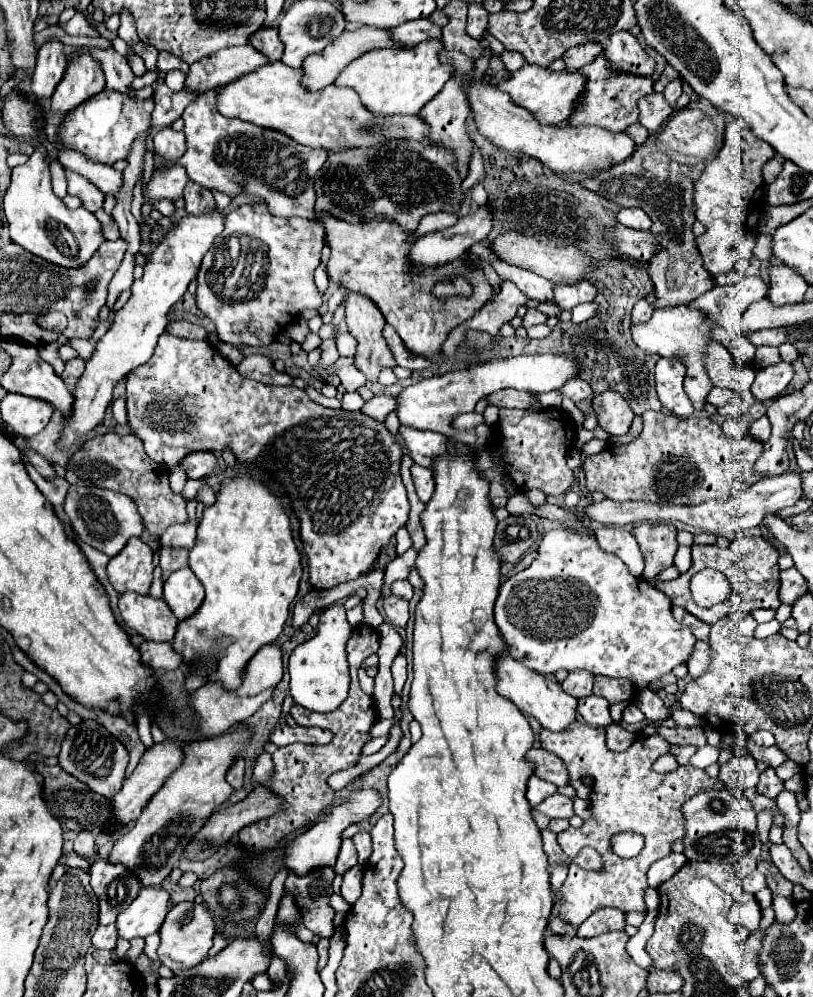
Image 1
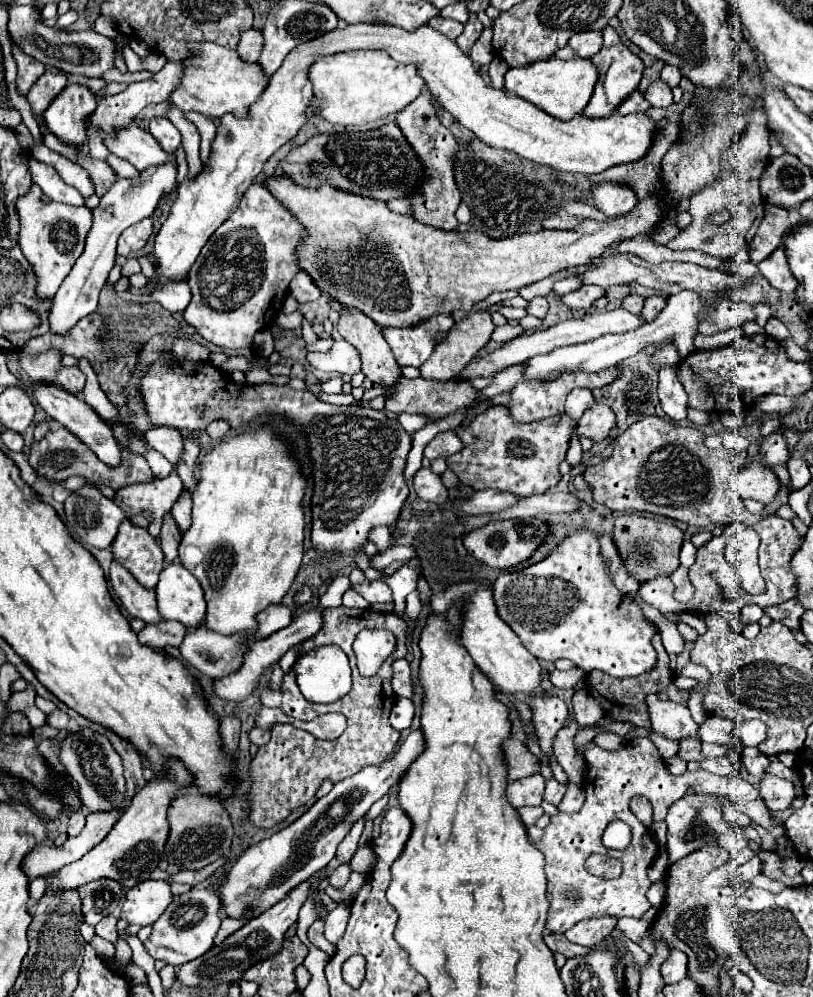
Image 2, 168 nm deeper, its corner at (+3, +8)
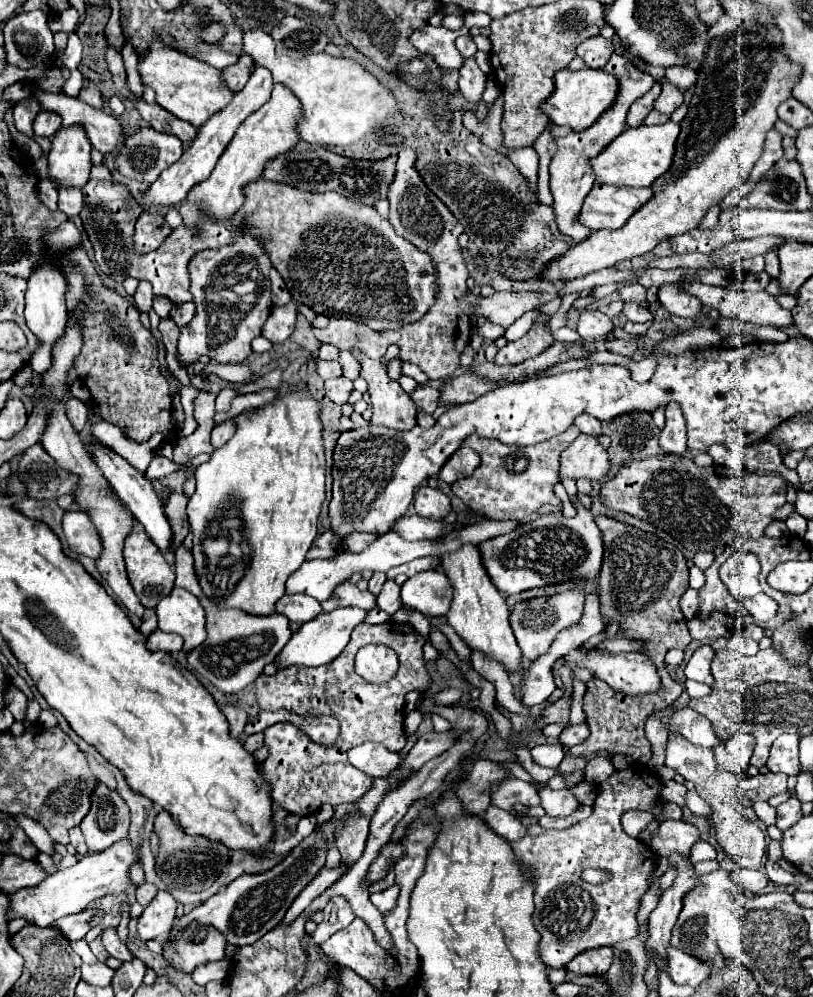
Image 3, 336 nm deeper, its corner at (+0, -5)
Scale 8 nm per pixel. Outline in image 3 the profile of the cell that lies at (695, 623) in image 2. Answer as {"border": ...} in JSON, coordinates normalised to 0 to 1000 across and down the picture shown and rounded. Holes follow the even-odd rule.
{"border":[[[863,647],[854,653],[854,657],[849,659],[844,671],[841,671],[841,677],[846,681],[854,681],[854,683],[861,683],[861,685],[868,685],[873,689],[878,689],[878,679],[873,677],[873,663],[878,659],[878,651],[876,647]]]}

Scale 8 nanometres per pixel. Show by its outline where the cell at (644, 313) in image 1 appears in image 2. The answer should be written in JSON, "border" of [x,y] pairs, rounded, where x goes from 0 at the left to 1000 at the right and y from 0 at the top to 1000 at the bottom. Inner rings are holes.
{"border":[[[774,295],[774,297],[766,299],[766,309],[774,311],[776,315],[786,315],[788,309],[791,309],[791,303],[793,303],[793,299],[788,299],[784,295]]]}

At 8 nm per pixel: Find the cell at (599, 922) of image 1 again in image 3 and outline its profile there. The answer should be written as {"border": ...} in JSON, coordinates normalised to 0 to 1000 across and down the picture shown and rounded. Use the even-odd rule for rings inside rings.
{"border":[[[731,950],[723,954],[711,956],[699,968],[696,972],[711,978],[723,978],[723,976],[745,976],[750,972],[755,960],[755,952],[753,950]]]}

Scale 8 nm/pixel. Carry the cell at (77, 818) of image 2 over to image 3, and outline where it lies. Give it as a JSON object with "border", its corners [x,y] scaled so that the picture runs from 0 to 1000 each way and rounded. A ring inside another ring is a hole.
{"border":[[[89,829],[89,834],[86,834],[86,846],[91,848],[91,852],[93,852],[98,858],[106,858],[106,856],[108,856],[108,850],[106,850],[106,846],[103,846],[103,840],[101,840],[98,829]]]}

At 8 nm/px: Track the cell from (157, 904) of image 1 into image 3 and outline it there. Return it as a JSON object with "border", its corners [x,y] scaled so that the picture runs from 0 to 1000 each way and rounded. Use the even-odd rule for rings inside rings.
{"border":[[[194,894],[185,908],[177,912],[177,916],[170,920],[170,940],[175,944],[182,942],[202,944],[214,930],[214,920],[216,920],[214,900],[207,894]]]}

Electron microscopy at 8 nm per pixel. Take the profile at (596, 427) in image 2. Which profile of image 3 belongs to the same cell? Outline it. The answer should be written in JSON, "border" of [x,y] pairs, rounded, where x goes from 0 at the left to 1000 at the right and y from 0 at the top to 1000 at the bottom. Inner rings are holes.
{"border":[[[713,434],[689,458],[689,480],[721,478],[740,480],[750,470],[748,452],[736,444],[736,438]]]}

